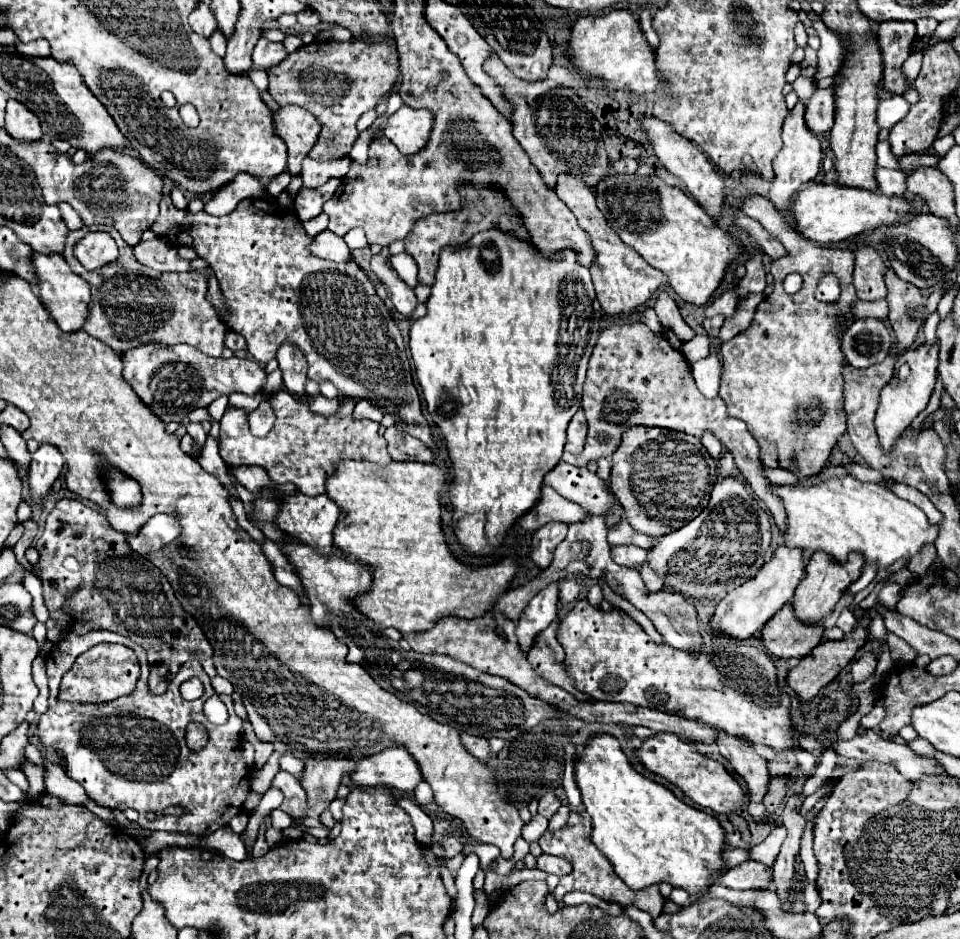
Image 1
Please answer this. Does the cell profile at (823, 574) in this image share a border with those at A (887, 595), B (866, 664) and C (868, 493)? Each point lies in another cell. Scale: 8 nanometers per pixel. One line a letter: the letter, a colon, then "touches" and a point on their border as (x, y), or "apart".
A: apart
B: apart
C: touches (839, 561)

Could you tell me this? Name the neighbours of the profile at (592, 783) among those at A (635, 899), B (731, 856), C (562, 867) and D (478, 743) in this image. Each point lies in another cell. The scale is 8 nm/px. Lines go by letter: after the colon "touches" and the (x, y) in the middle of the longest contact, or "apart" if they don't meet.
A: touches (608, 858)
B: touches (722, 860)
C: apart
D: apart

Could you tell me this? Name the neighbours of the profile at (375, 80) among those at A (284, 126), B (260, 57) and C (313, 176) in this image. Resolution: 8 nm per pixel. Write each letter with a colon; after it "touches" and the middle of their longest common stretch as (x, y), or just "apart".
A: touches (313, 116)
B: touches (277, 63)
C: touches (326, 161)

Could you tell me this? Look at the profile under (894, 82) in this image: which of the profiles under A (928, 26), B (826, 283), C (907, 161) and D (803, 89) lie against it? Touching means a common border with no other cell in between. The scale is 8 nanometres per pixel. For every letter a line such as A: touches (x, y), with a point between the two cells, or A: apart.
A: touches (916, 29)
B: apart
C: apart
D: apart

